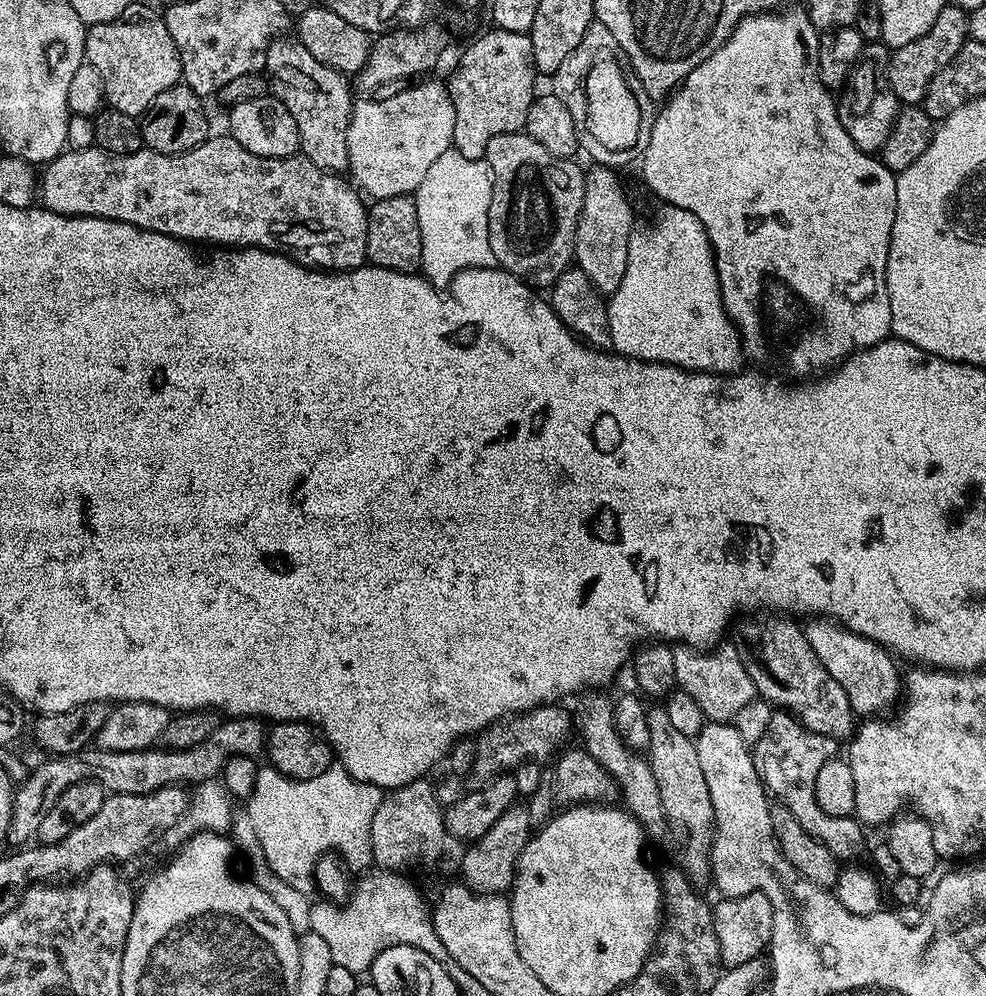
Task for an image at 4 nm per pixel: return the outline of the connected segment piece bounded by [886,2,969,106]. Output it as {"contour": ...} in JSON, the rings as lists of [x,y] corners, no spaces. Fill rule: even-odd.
{"contour":[[[950,2],[942,10],[942,14],[938,14],[934,26],[930,26],[930,30],[922,34],[922,38],[914,38],[914,42],[906,42],[906,46],[891,53],[892,61],[886,64],[886,75],[888,85],[892,87],[892,92],[901,105],[916,106],[923,101],[932,79],[956,57],[965,40],[969,39],[968,18],[969,13],[959,8],[955,2]]]}

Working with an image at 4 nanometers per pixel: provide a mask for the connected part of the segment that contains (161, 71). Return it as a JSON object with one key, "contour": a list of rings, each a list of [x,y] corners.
{"contour":[[[134,2],[117,20],[93,24],[82,36],[82,56],[87,63],[102,74],[102,86],[107,107],[118,110],[122,114],[143,117],[148,107],[162,94],[162,90],[170,90],[181,83],[180,52],[174,46],[174,38],[170,38],[170,30],[166,30],[163,15],[140,2]]]}

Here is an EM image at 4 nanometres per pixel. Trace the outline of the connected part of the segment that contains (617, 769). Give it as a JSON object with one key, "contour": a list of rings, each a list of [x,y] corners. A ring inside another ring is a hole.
{"contour":[[[588,700],[578,712],[578,732],[584,735],[582,747],[592,758],[605,768],[624,795],[623,807],[627,808],[641,825],[661,823],[664,820],[662,799],[659,798],[658,782],[654,778],[654,770],[649,764],[649,757],[637,749],[629,748],[627,742],[616,729],[616,717],[611,703],[603,704],[600,700]]]}

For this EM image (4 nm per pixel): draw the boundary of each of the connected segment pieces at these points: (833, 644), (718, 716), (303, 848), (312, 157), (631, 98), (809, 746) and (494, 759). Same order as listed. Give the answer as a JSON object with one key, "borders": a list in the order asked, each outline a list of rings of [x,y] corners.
{"borders":[[[[812,618],[809,624],[805,623],[803,625],[804,636],[810,642],[810,650],[814,650],[814,654],[818,654],[818,662],[822,662],[822,666],[826,666],[826,670],[830,670],[830,678],[834,678],[834,682],[838,682],[838,686],[842,686],[842,690],[846,690],[846,698],[850,702],[853,713],[859,714],[861,712],[861,717],[868,718],[873,714],[880,714],[883,708],[888,708],[892,704],[892,699],[895,698],[896,692],[898,696],[898,691],[900,688],[900,680],[898,677],[898,672],[896,676],[896,664],[897,661],[894,659],[893,653],[889,649],[885,648],[882,644],[875,644],[870,638],[865,636],[860,636],[856,632],[851,632],[849,628],[844,627],[839,620],[833,620],[831,618]]],[[[717,643],[711,650],[701,650],[696,646],[680,646],[675,649],[675,683],[679,691],[690,694],[690,698],[698,702],[704,717],[712,722],[735,721],[738,712],[757,695],[745,661],[739,660],[739,650],[732,644],[724,643]]],[[[264,766],[259,769],[252,795],[246,800],[246,815],[254,826],[260,851],[272,872],[290,886],[304,888],[306,882],[313,879],[317,860],[325,854],[335,854],[343,858],[353,869],[364,868],[373,863],[372,823],[381,799],[381,788],[356,780],[346,769],[339,766],[327,768],[322,774],[309,780],[291,780],[276,768]]],[[[295,38],[273,40],[268,48],[266,76],[270,81],[271,95],[280,100],[282,106],[286,106],[286,110],[290,110],[290,115],[294,117],[294,126],[298,126],[302,155],[310,162],[314,162],[314,166],[324,168],[327,172],[343,173],[348,167],[348,123],[354,107],[354,95],[352,96],[353,89],[350,87],[349,77],[318,62],[318,58],[314,58],[314,54],[310,54],[310,50],[306,50],[306,46],[302,46]]],[[[591,26],[583,34],[578,46],[580,50],[590,52],[590,64],[578,84],[578,94],[582,94],[582,106],[584,106],[582,124],[596,124],[596,128],[584,132],[590,134],[590,138],[598,136],[604,142],[604,146],[612,146],[614,150],[624,150],[626,146],[641,143],[640,104],[636,101],[635,94],[628,89],[623,74],[620,73],[622,53],[618,42],[614,42],[614,34],[610,34],[610,30],[605,28]]],[[[776,710],[773,711],[765,733],[754,744],[752,761],[756,764],[769,797],[776,799],[777,796],[780,799],[777,800],[779,807],[788,808],[790,814],[794,814],[798,826],[802,826],[810,838],[822,842],[822,846],[834,854],[836,861],[852,862],[864,844],[865,829],[852,816],[826,815],[816,797],[818,770],[822,770],[826,762],[834,759],[836,748],[838,742],[834,738],[807,728],[787,710]]],[[[545,702],[538,708],[530,708],[511,718],[498,720],[479,733],[475,737],[474,766],[470,766],[466,777],[467,787],[472,790],[483,789],[489,780],[511,773],[525,762],[545,762],[544,760],[548,759],[551,761],[561,751],[560,743],[574,732],[573,713],[571,716],[566,709],[559,708],[558,705],[556,702]]]]}

